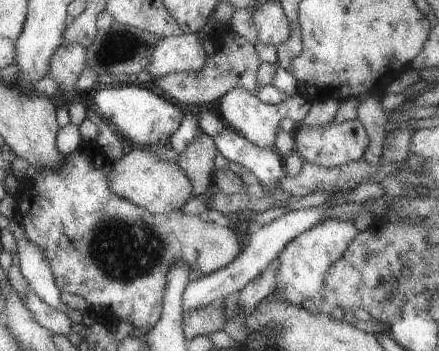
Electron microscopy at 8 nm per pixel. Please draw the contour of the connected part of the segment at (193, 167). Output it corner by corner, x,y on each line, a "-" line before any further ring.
200,143
192,149
186,149
177,156
178,169
190,180
190,195
196,197
207,191
212,183
214,157
216,157
215,143

